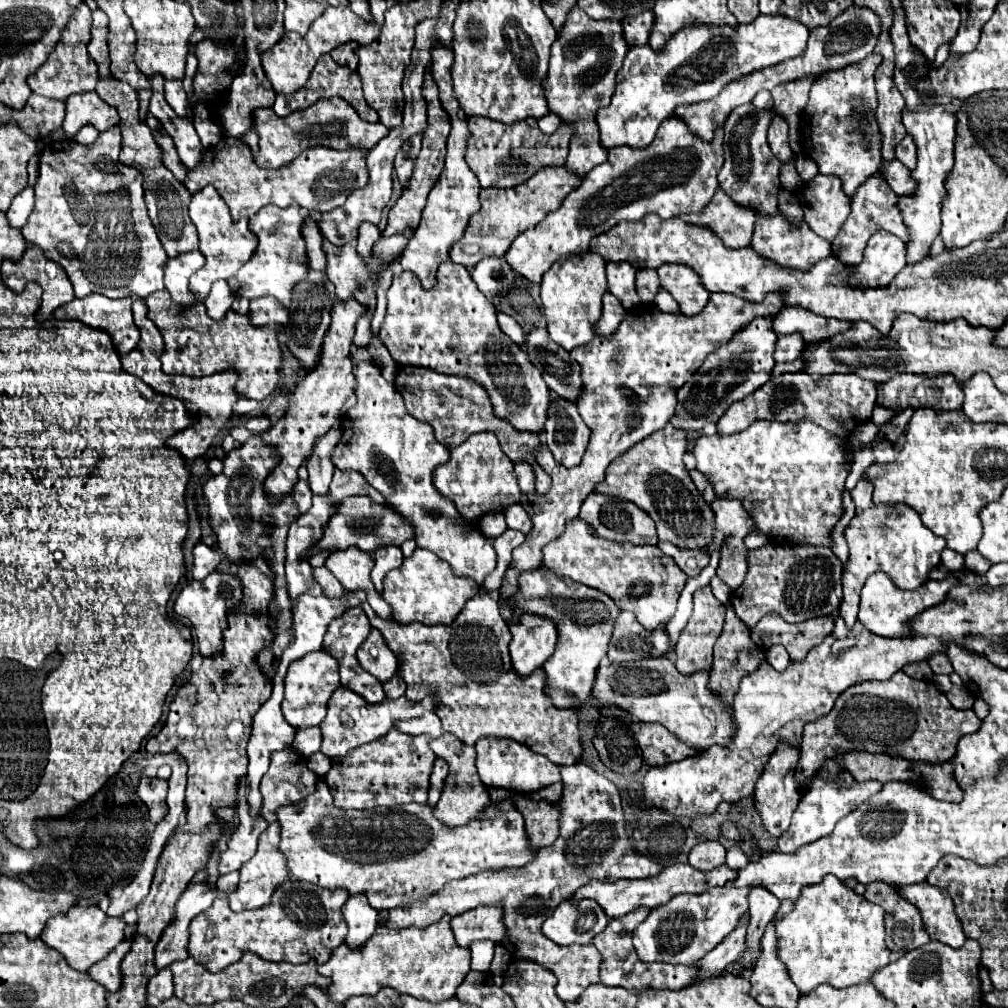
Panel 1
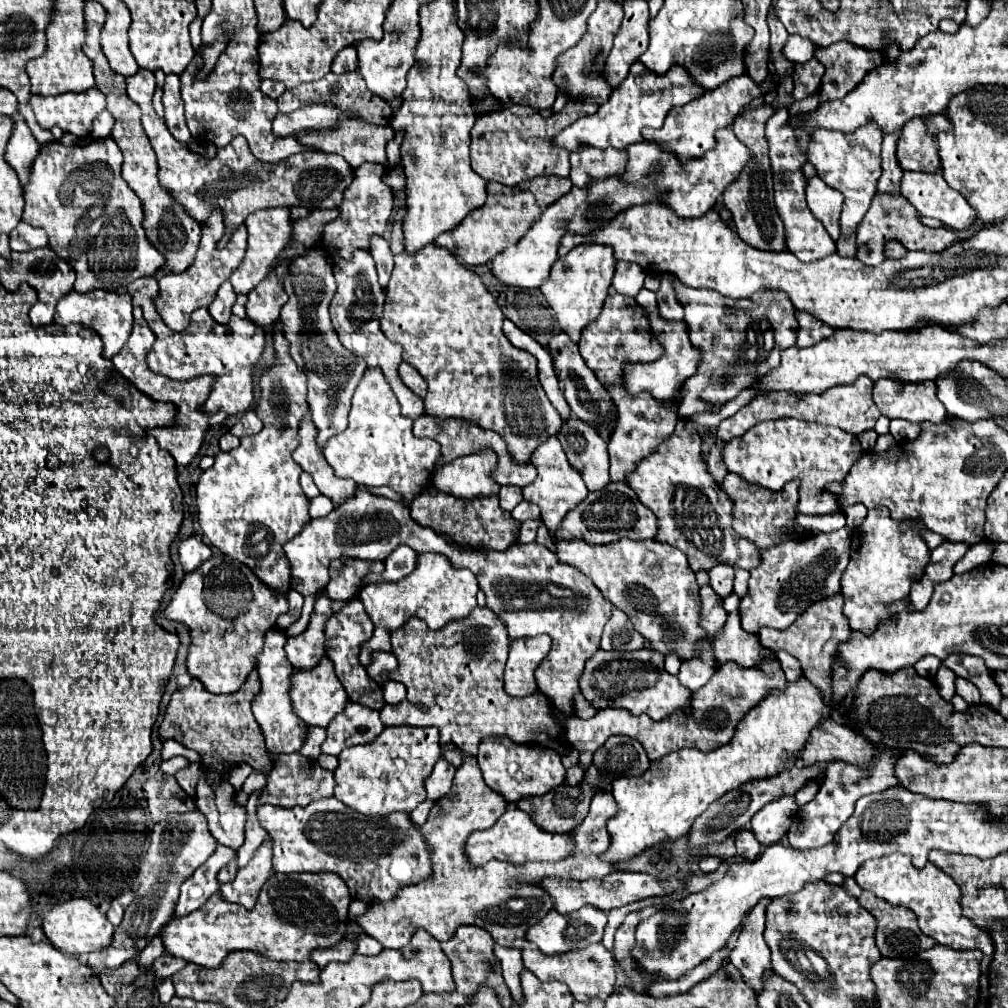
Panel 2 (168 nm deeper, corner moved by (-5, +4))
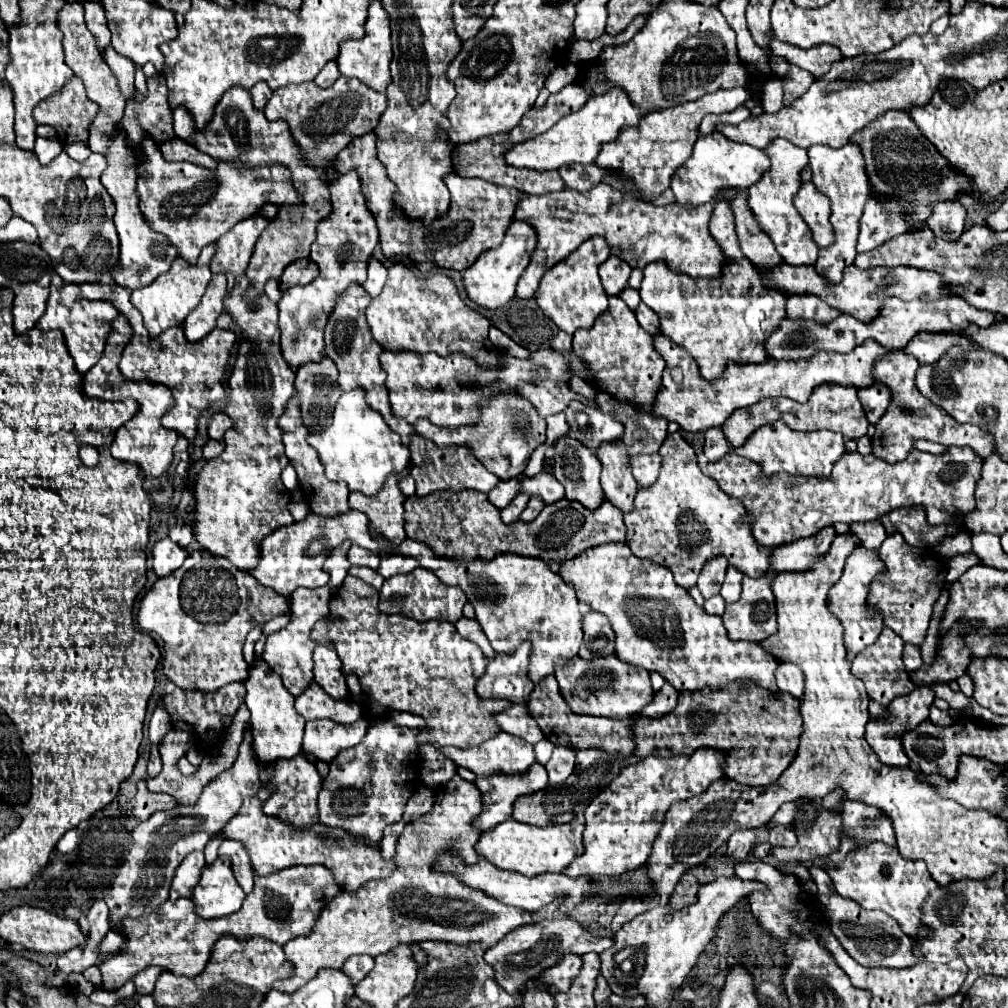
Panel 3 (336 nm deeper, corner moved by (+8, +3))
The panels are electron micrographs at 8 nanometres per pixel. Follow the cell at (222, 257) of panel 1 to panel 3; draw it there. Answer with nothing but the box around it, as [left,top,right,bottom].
[132,246,214,338]

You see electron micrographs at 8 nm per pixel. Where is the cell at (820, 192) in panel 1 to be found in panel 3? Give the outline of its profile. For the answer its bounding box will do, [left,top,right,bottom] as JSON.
[794,182,834,248]

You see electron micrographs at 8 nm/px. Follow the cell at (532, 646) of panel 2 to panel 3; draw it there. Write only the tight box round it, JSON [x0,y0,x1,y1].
[476,642,534,704]

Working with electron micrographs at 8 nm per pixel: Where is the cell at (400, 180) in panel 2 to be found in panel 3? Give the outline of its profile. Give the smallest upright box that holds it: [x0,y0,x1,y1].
[336,132,522,270]

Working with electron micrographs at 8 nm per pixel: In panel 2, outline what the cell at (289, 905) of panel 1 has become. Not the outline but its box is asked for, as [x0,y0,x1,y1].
[163,873,351,969]

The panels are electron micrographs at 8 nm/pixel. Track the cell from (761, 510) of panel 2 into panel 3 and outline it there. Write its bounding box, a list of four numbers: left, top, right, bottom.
[702,448,982,546]

